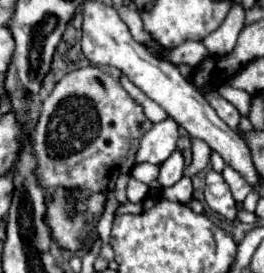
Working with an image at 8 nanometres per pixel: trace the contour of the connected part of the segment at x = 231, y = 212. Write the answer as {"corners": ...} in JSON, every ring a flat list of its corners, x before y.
{"corners":[[215,170,207,172,207,186,205,186,205,202,211,206,211,210,219,212,227,220,235,220,237,206,231,196,229,186,225,184,223,176]]}

